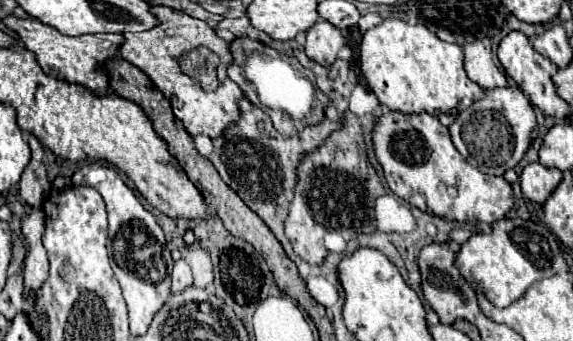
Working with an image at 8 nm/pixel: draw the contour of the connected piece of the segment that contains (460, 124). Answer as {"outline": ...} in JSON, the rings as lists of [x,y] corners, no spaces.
{"outline":[[[518,87],[492,89],[484,99],[462,111],[450,125],[450,135],[456,149],[472,167],[488,175],[502,175],[518,165],[530,147],[530,133],[536,127],[536,115],[528,97]]]}

